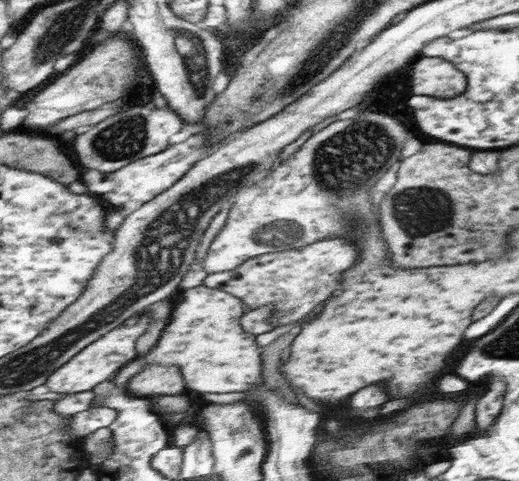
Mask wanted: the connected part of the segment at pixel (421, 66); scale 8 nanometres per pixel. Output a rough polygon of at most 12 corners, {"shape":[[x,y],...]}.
{"shape":[[420,57],[412,93],[452,97],[467,77],[442,57]]}

